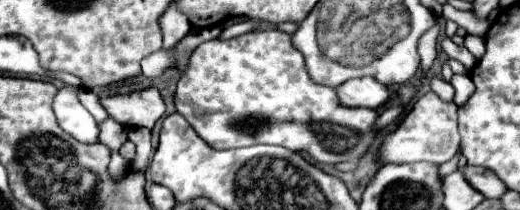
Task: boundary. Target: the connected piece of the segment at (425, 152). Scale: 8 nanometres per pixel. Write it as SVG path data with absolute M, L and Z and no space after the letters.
M433 91L419 97L413 109L401 119L395 131L387 133L381 149L377 151L377 161L381 165L387 163L417 163L427 161L441 165L453 159L459 151L459 131L457 131L457 105L441 101Z

